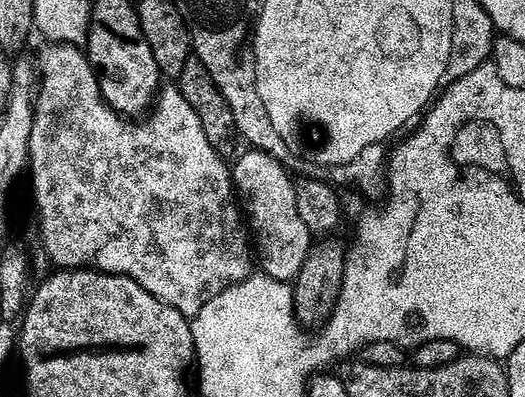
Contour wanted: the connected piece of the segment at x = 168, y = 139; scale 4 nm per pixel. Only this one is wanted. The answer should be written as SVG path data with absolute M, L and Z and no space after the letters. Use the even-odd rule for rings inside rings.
M49 42L45 46L41 52L41 60L39 59L39 87L33 106L27 176L30 181L33 179L33 204L37 207L37 228L41 231L41 244L45 247L46 254L61 270L96 270L110 272L116 276L130 276L132 280L139 282L139 286L143 286L143 290L167 302L167 306L179 310L187 318L196 318L199 310L203 310L203 306L211 302L211 298L220 296L221 292L230 288L232 284L250 279L251 269L255 264L251 255L251 236L235 195L230 165L215 150L211 150L211 142L207 142L207 134L203 134L203 126L199 126L199 117L196 116L195 110L191 110L187 98L183 98L176 83L166 83L158 91L148 115L136 122L130 122L115 110L111 110L111 106L103 98L97 75L93 73L93 67L89 64L88 55L78 45Z

